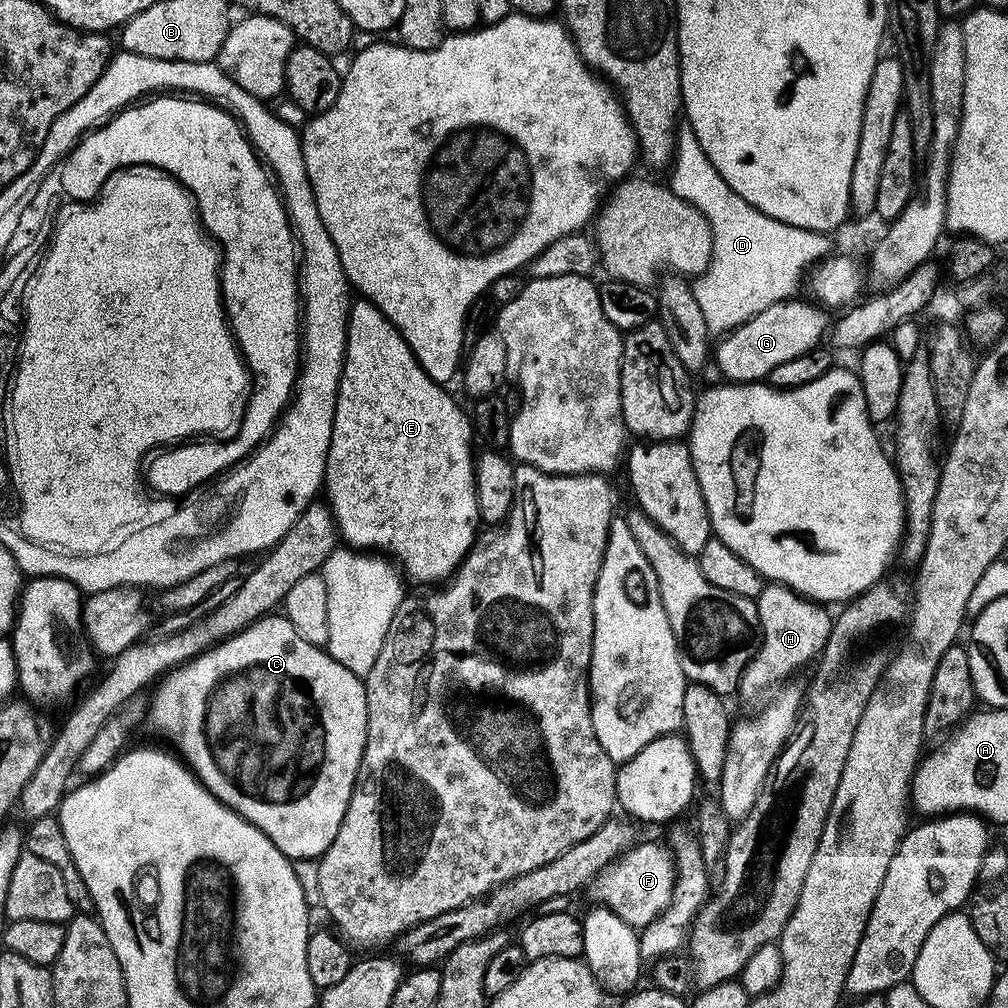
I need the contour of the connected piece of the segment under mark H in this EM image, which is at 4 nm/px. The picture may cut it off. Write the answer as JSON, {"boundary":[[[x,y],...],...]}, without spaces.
{"boundary":[[[765,583],[754,601],[760,619],[760,637],[756,653],[745,663],[740,674],[738,695],[744,700],[758,699],[767,688],[783,685],[789,679],[787,676],[798,671],[803,664],[811,665],[823,652],[834,619],[825,605],[799,596],[785,584]]]}

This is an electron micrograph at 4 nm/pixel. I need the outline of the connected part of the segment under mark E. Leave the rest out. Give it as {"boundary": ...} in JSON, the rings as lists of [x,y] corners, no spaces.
{"boundary":[[[356,298],[351,301],[348,310],[348,333],[346,334],[345,360],[342,366],[341,382],[337,392],[337,406],[334,410],[332,441],[329,444],[328,461],[325,463],[323,491],[328,491],[326,504],[331,509],[332,516],[338,525],[338,532],[344,536],[349,545],[356,550],[375,550],[387,554],[393,561],[400,560],[399,567],[403,575],[420,584],[432,584],[435,580],[443,581],[451,577],[460,561],[471,548],[474,539],[472,519],[479,517],[478,502],[476,501],[475,474],[473,472],[474,429],[469,413],[460,409],[460,404],[448,393],[449,389],[442,384],[435,384],[428,377],[426,370],[416,360],[416,355],[402,338],[402,334],[388,321],[386,314],[378,310],[369,300]]]}

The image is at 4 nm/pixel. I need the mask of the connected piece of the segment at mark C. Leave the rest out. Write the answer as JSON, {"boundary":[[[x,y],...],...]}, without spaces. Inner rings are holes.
{"boundary":[[[276,615],[262,616],[236,635],[219,641],[207,651],[192,657],[180,667],[167,673],[155,685],[156,693],[153,694],[152,705],[148,708],[148,724],[158,735],[165,736],[169,740],[167,743],[179,753],[184,763],[207,786],[208,792],[214,794],[214,798],[218,798],[246,822],[262,830],[262,834],[266,834],[266,838],[270,838],[270,842],[274,842],[274,846],[278,846],[278,850],[282,850],[284,856],[293,862],[312,859],[315,861],[323,856],[330,842],[334,842],[334,834],[338,834],[338,826],[342,826],[342,818],[348,809],[352,791],[358,783],[360,763],[368,737],[366,690],[361,677],[346,670],[346,666],[342,666],[342,662],[335,660],[321,645],[306,642],[306,638],[294,627],[291,620],[283,615],[280,615],[281,617]]]}

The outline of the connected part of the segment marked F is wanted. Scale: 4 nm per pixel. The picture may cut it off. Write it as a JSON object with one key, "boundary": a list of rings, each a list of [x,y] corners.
{"boundary":[[[639,841],[620,856],[614,863],[610,863],[592,880],[589,885],[588,893],[595,899],[595,903],[611,909],[618,914],[623,921],[633,928],[639,930],[649,925],[654,918],[664,912],[666,906],[672,900],[675,888],[675,859],[671,849],[665,844],[656,842]]]}

